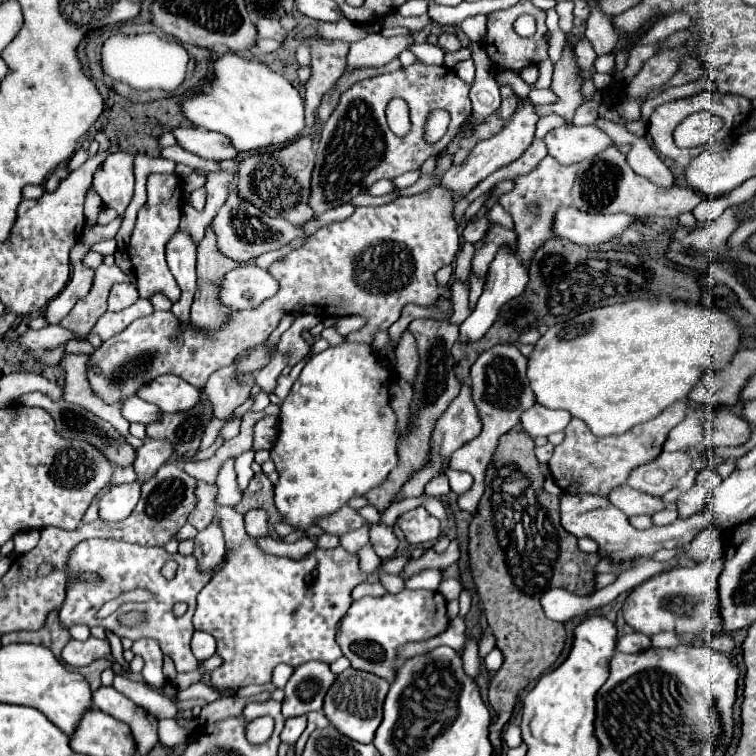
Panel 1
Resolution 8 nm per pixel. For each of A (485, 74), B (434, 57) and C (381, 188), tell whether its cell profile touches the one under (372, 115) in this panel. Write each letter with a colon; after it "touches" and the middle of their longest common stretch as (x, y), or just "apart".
A: touches (470, 98)
B: touches (429, 64)
C: touches (376, 181)

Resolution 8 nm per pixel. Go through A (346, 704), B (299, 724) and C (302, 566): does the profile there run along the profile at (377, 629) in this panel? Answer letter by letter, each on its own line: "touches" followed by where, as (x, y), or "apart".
A: touches (371, 672)
B: apart
C: touches (337, 629)

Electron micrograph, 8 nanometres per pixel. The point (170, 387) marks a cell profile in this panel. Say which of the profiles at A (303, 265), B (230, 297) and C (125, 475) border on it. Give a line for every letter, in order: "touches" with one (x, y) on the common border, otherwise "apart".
A: touches (172, 374)
B: apart
C: apart

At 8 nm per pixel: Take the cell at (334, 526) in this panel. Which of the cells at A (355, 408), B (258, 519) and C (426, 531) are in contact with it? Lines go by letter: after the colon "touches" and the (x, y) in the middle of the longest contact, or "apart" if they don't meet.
A: touches (330, 514)
B: apart
C: apart

